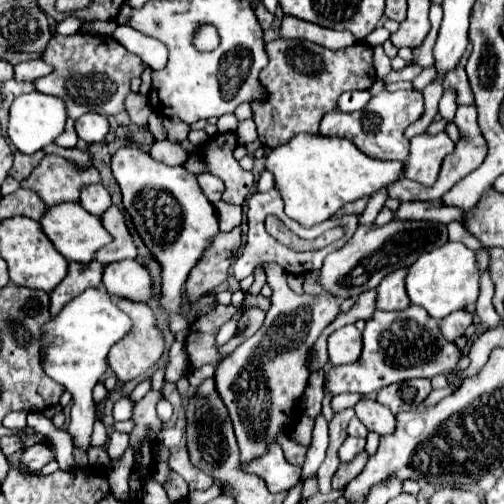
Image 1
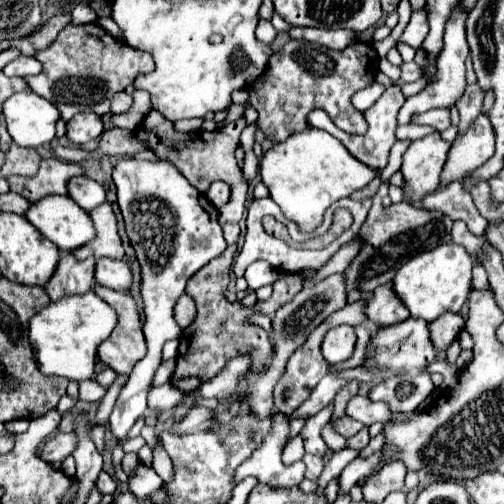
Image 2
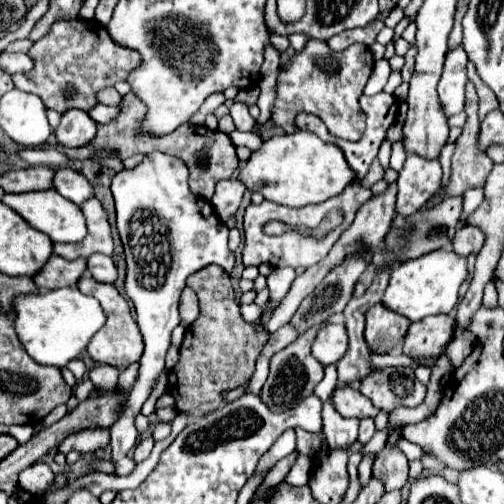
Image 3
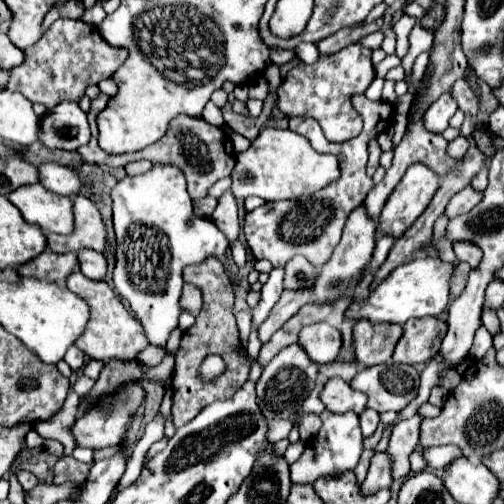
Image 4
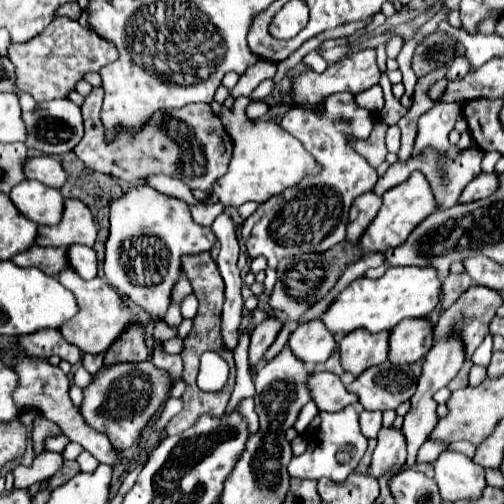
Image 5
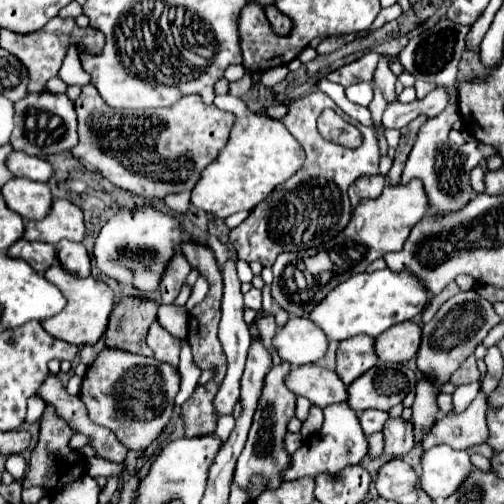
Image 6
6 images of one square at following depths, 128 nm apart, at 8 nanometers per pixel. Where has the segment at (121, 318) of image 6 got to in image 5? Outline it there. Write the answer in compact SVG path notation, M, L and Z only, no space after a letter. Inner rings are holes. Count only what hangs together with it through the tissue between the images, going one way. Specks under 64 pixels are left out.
M134 320L128 326L128 332L108 348L104 354L104 364L116 364L116 362L142 362L148 358L148 348L144 340L144 328Z

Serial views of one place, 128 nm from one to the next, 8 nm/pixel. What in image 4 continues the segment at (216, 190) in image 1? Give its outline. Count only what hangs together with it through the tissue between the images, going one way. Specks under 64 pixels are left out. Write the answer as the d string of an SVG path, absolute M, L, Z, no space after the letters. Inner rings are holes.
M224 192L222 198L218 200L218 208L212 214L212 222L220 228L220 232L224 232L224 236L228 236L228 242L234 244L238 240L238 232L240 232L240 220L238 220L238 206L236 206L236 198L232 196L232 192Z

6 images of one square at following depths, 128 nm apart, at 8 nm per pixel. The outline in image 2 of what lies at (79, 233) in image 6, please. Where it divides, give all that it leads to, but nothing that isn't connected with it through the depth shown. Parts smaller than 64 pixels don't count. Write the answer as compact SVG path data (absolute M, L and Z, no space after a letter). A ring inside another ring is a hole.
M108 202L96 206L92 212L88 212L94 228L96 228L96 240L90 240L88 244L84 244L84 248L76 248L76 252L70 252L76 256L76 260L84 260L88 256L94 258L122 258L124 256L124 248L122 248L122 240L118 236L118 228L116 228L116 216L110 208Z

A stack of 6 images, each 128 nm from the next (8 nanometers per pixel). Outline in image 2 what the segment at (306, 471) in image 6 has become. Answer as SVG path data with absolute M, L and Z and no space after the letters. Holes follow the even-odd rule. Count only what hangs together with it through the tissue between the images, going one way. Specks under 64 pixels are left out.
M274 414L274 422L270 434L266 436L264 444L252 454L236 472L238 482L246 476L256 476L262 484L274 488L292 488L304 480L304 462L296 462L292 466L282 464L281 455L290 429L285 414ZM344 416L340 420L332 420L330 424L332 424L332 430L338 432L338 434L342 434L344 438L352 438L362 428L362 424L358 420L348 418L348 416Z

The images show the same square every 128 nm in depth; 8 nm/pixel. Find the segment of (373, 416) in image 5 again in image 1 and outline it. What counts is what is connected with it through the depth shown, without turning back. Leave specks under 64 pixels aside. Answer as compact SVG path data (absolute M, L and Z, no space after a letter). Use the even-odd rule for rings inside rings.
M346 438L344 440L344 444L340 446L340 460L342 462L348 462L348 460L352 460L358 452L362 452L364 450L364 446L366 446L366 438Z

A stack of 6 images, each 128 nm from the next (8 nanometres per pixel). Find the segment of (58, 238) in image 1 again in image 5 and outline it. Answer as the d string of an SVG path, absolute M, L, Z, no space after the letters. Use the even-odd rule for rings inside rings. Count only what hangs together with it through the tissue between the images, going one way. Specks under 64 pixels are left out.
M22 180L10 192L14 206L36 224L58 224L62 218L62 194L36 180Z

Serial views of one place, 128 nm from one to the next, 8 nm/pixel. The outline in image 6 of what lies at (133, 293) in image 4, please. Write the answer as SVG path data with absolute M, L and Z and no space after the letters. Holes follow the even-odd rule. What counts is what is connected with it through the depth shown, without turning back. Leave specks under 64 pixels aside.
M152 204L136 210L124 210L124 212L118 212L112 220L108 220L102 226L94 242L96 266L106 276L118 282L132 284L132 286L138 286L140 290L152 292L158 288L164 266L172 258L174 250L182 240L188 240L188 238L190 236L180 228L180 222L174 216L156 210Z

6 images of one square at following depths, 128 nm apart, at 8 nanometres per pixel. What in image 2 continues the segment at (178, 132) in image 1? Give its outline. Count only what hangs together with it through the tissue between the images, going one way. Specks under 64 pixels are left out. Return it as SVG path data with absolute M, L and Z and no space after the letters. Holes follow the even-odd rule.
M191 118L183 119L174 123L174 128L178 132L188 133L188 132L197 132L201 129L203 123L203 118Z

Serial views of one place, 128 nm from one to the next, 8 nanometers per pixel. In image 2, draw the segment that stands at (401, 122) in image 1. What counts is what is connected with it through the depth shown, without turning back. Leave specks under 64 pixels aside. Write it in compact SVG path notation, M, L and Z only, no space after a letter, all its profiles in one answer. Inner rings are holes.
M390 86L376 102L374 106L370 106L366 112L364 112L364 118L368 122L368 132L364 136L352 136L352 134L344 134L342 130L338 130L332 120L328 118L328 114L324 110L316 110L316 112L310 112L308 114L308 126L312 128L320 128L320 130L326 130L330 132L332 136L336 136L352 156L356 156L356 160L360 160L362 164L370 166L370 168L376 168L376 170L382 170L388 162L388 152L392 148L392 144L396 142L394 138L394 130L396 130L396 114L400 110L400 106L404 104L404 96L400 92L400 86Z

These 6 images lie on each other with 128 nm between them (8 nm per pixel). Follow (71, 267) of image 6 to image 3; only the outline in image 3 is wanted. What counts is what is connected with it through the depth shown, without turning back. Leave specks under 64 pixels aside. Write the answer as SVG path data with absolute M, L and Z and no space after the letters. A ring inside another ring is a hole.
M96 254L88 258L88 272L96 282L108 282L112 284L116 280L116 264L110 256Z

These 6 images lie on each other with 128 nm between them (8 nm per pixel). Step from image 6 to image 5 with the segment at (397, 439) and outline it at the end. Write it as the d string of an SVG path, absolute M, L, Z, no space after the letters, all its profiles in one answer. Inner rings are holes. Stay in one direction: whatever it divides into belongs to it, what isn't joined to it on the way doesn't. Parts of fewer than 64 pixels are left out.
M382 428L378 434L378 446L372 454L370 476L378 478L384 472L400 468L406 462L406 442L400 428Z

